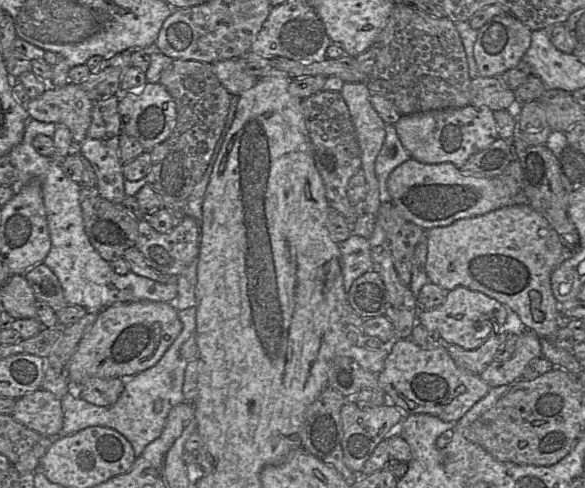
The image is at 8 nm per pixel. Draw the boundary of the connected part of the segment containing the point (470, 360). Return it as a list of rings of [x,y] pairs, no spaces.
[[[502,330],[491,335],[476,349],[464,349],[453,343],[444,343],[444,346],[459,368],[479,375],[494,360],[497,348],[507,340],[509,335],[508,331]]]

